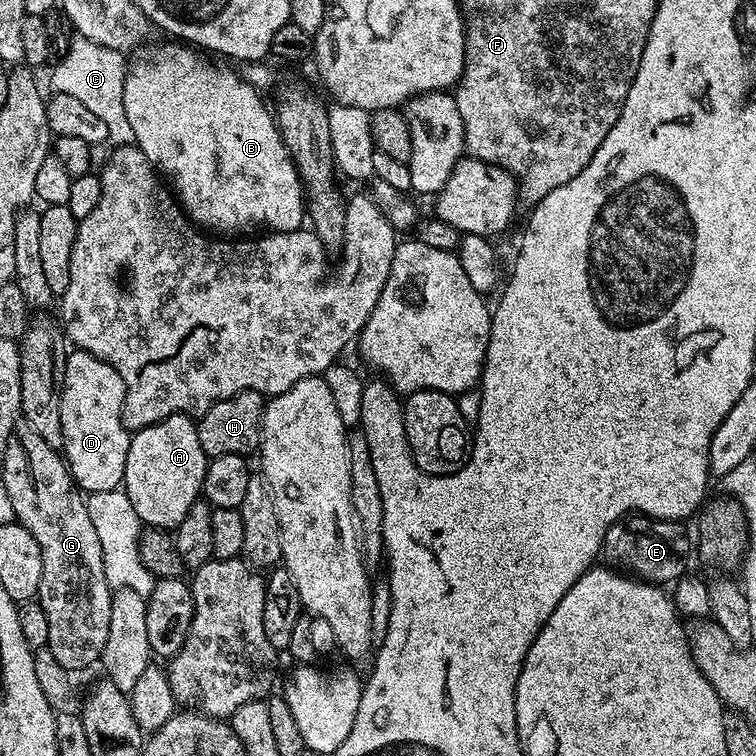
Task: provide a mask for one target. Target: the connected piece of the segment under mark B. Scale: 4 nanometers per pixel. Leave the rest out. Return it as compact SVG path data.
M168 42L172 44L162 44L158 48L154 48L148 52L141 51L136 61L131 61L130 67L124 73L124 89L122 90L122 106L126 106L126 122L130 122L130 130L132 131L132 138L135 144L135 147L138 147L142 150L142 154L146 154L146 158L152 164L152 167L156 169L157 173L167 183L170 185L171 191L174 193L183 213L192 221L193 224L199 226L201 229L207 230L212 234L224 234L220 232L236 232L232 234L244 234L247 228L260 228L256 230L271 230L274 232L294 232L297 231L305 223L306 220L306 209L305 209L305 192L301 185L301 180L299 174L296 172L296 167L292 163L292 159L289 156L288 150L284 147L283 138L280 136L280 130L277 128L277 121L274 119L273 113L270 111L268 113L268 108L264 105L264 100L261 93L254 87L247 84L244 81L243 75L231 72L228 68L219 68L216 64L206 64L204 61L200 60L201 53L199 51L193 50L191 47L185 46L180 42Z

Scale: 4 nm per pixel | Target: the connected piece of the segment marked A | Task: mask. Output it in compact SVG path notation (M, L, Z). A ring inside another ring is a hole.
M181 414L131 433L122 491L130 498L141 525L174 530L186 518L186 510L201 499L210 457L198 442L196 426L193 417Z

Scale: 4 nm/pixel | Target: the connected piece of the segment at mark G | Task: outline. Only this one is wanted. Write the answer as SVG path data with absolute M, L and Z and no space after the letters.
M21 423L8 440L6 450L2 453L4 472L2 478L6 482L6 494L10 494L10 506L14 506L16 520L34 534L38 546L42 550L42 582L38 603L46 610L46 619L50 625L48 649L54 659L66 666L66 670L79 674L83 668L99 661L104 654L106 634L110 630L110 606L113 589L108 587L106 566L102 558L102 545L98 543L98 534L94 530L94 522L90 522L90 510L87 499L75 480L61 453L57 449L46 446L39 434L34 434L30 426Z

